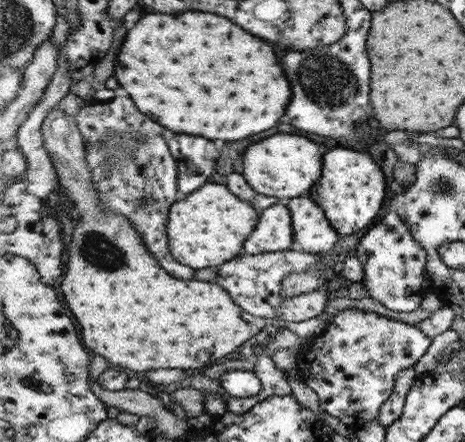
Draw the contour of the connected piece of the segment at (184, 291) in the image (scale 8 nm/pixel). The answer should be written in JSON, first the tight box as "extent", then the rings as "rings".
{"extent":[45,109,348,373],"rings":[[[55,109],[46,119],[45,142],[47,150],[55,160],[56,168],[60,173],[61,184],[65,187],[71,201],[75,201],[78,211],[81,211],[82,219],[73,234],[72,242],[68,250],[67,275],[64,276],[61,290],[71,309],[75,311],[77,319],[83,325],[83,337],[85,347],[97,351],[99,355],[107,357],[112,366],[123,365],[133,367],[134,371],[153,371],[156,369],[194,369],[197,373],[212,364],[217,364],[227,359],[228,355],[235,353],[245,341],[249,341],[253,335],[257,335],[265,323],[276,328],[287,328],[295,332],[299,338],[319,335],[326,328],[331,316],[341,309],[348,308],[347,302],[341,302],[327,309],[317,317],[311,317],[305,321],[281,321],[281,319],[269,319],[251,315],[232,296],[227,289],[207,283],[205,287],[191,287],[193,283],[175,279],[173,275],[163,269],[163,265],[157,261],[157,257],[149,251],[149,247],[143,241],[143,234],[133,225],[126,215],[116,214],[106,210],[104,206],[104,193],[96,186],[92,169],[86,160],[88,156],[87,141],[83,137],[76,116],[71,116]]]}

